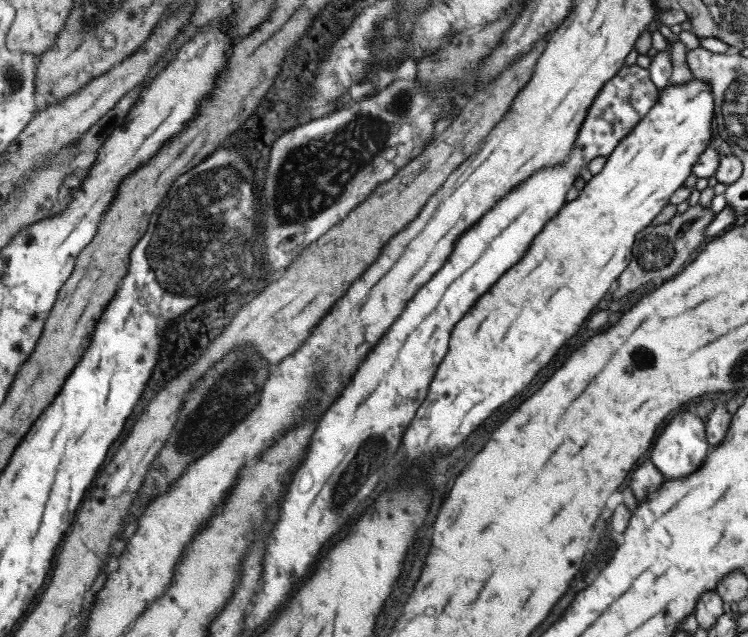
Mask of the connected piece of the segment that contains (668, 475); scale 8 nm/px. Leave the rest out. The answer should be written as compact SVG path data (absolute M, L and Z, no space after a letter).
M686 412L673 416L673 420L667 426L663 426L651 448L649 461L658 469L665 481L673 481L687 477L699 469L710 450L711 446L705 438L704 421Z

